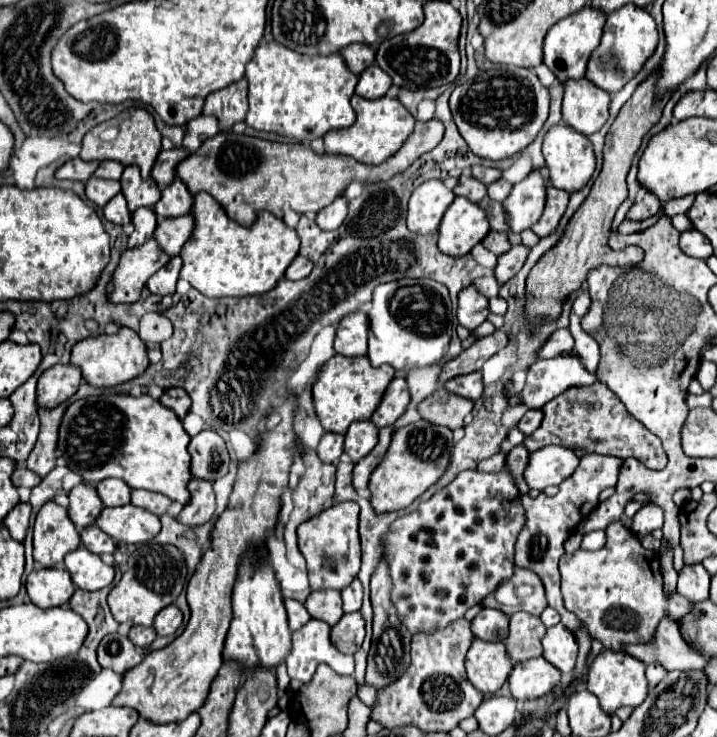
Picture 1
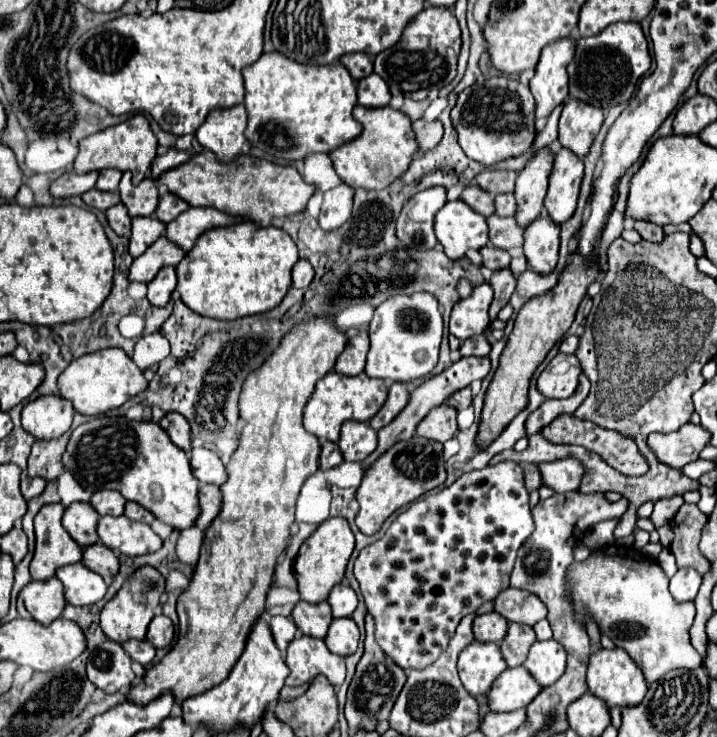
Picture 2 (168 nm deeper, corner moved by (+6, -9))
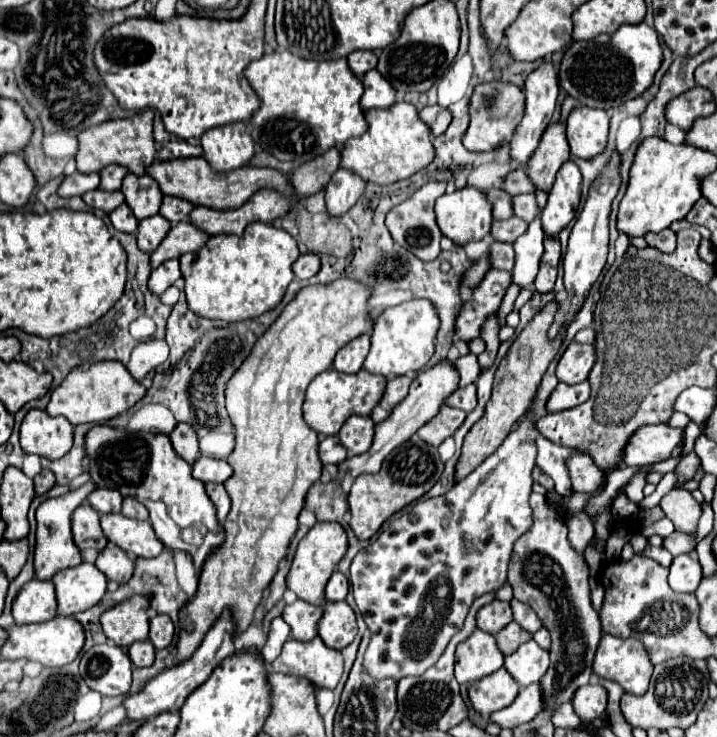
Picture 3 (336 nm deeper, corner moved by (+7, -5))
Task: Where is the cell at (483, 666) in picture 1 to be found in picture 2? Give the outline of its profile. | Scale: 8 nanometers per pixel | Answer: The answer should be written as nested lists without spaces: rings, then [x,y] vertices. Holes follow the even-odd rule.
[[[472,642],[458,656],[458,672],[464,688],[472,694],[486,694],[492,682],[506,670],[498,644]]]

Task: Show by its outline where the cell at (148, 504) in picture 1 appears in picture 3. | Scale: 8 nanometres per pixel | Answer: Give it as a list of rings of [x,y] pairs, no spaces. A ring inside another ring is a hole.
[[[125,498],[125,500],[123,500],[123,510],[121,510],[121,514],[127,516],[127,518],[137,518],[137,520],[147,520],[147,518],[149,518],[147,508],[145,508],[143,504],[139,504],[137,500],[133,500],[133,498]]]

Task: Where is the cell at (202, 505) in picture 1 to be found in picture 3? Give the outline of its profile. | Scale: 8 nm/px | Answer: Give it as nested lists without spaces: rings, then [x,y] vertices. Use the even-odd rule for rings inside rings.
[[[205,484],[205,490],[217,508],[217,520],[223,522],[229,508],[231,508],[231,500],[229,500],[227,490],[223,488],[223,484]]]

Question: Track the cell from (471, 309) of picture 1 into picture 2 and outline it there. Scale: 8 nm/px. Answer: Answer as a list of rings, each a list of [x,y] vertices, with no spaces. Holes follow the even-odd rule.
[[[488,282],[476,286],[472,294],[456,304],[450,316],[450,334],[458,340],[482,334],[488,326],[488,308],[494,298],[494,290]]]

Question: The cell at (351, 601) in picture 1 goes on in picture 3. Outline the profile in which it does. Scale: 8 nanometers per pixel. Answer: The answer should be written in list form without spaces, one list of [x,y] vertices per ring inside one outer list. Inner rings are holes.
[[[335,572],[329,582],[327,582],[327,588],[325,588],[325,600],[327,602],[339,602],[339,600],[345,600],[349,592],[349,582],[347,578],[341,574],[341,572]]]

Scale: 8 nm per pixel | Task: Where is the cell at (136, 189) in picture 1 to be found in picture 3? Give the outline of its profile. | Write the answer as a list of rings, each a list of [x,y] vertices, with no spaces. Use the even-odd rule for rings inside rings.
[[[129,172],[123,178],[121,192],[125,194],[125,202],[129,204],[129,208],[133,210],[133,214],[139,220],[155,216],[159,212],[163,192],[151,176],[147,176],[147,174],[145,176],[135,176],[135,174]]]

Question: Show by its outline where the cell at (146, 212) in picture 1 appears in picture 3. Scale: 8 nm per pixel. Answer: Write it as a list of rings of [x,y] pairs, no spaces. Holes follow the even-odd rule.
[[[161,214],[139,220],[139,228],[137,228],[139,250],[151,254],[161,244],[161,240],[167,236],[169,228],[171,228],[171,224]]]

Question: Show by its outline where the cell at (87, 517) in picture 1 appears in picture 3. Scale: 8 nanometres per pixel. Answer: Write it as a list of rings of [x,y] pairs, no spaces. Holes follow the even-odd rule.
[[[83,502],[73,512],[71,528],[73,528],[73,540],[81,550],[83,548],[101,550],[107,544],[107,538],[99,526],[99,514],[87,502]]]

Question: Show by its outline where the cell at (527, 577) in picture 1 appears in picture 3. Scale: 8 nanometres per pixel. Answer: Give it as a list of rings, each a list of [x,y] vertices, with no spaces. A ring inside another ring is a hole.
[[[511,600],[511,610],[513,610],[513,618],[515,622],[519,622],[525,630],[529,632],[537,632],[541,628],[539,618],[535,616],[535,612],[531,612],[531,608],[527,608],[527,604],[519,604],[519,600]]]

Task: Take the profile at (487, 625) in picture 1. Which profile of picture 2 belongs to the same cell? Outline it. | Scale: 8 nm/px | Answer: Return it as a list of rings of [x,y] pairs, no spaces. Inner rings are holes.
[[[498,612],[482,614],[482,616],[476,616],[476,620],[474,620],[474,636],[478,642],[496,642],[498,644],[506,636],[506,630],[508,630],[508,622]]]

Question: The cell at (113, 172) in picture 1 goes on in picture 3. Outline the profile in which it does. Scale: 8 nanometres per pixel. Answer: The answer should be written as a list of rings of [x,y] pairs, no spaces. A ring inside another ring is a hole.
[[[111,164],[107,168],[101,170],[101,190],[119,190],[121,188],[121,180],[127,174],[127,168],[119,166],[119,164]]]

